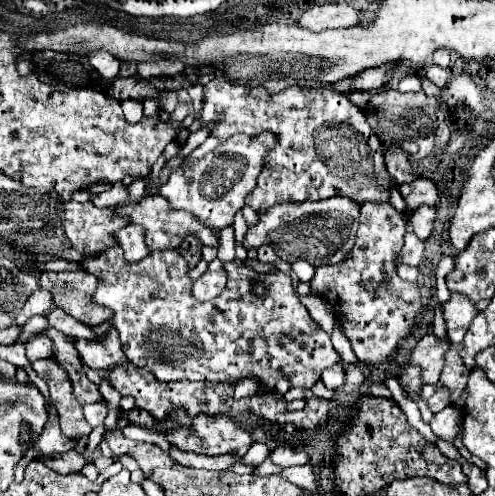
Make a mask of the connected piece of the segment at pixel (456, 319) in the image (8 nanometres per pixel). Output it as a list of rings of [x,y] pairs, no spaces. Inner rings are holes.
[[[452,294],[450,302],[442,304],[442,308],[444,308],[448,338],[452,344],[460,344],[478,310],[464,294]]]

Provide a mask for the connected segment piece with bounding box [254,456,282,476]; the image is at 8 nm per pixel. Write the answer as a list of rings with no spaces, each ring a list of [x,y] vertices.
[[[270,456],[254,470],[254,474],[262,474],[262,476],[268,476],[268,474],[278,474],[278,472],[282,472],[282,466],[278,466],[278,464],[274,464],[272,460],[270,460]]]

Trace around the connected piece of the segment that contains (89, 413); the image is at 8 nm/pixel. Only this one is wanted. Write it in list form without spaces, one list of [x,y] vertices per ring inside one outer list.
[[[94,402],[84,406],[84,416],[90,426],[100,426],[106,418],[106,412],[108,412],[108,406],[104,402]]]

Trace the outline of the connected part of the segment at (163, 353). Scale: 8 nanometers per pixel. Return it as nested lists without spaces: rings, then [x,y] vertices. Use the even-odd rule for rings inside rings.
[[[114,246],[108,248],[106,254],[82,260],[82,266],[86,272],[94,274],[100,280],[94,302],[114,312],[112,326],[120,336],[126,358],[136,366],[150,368],[162,382],[192,380],[212,386],[218,382],[238,382],[242,378],[252,376],[262,380],[264,386],[268,386],[268,390],[274,390],[276,382],[286,376],[290,378],[292,386],[298,384],[302,388],[312,388],[320,380],[322,370],[342,362],[328,334],[318,326],[318,322],[310,318],[308,310],[294,296],[292,280],[288,274],[274,272],[264,276],[248,266],[232,262],[226,264],[228,284],[224,292],[214,300],[200,302],[192,296],[192,280],[188,276],[188,264],[178,250],[154,252],[140,262],[126,262],[122,248]],[[254,278],[262,278],[266,282],[268,300],[254,298],[252,294]]]

